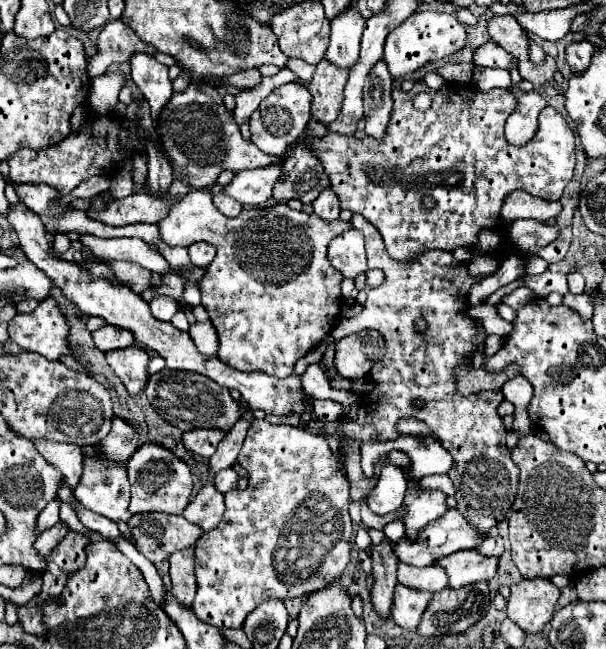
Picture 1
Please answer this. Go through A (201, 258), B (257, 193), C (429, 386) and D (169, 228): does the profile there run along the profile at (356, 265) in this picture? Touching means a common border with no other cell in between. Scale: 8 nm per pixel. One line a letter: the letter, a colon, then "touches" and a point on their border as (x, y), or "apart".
A: apart
B: apart
C: touches (363, 244)
D: touches (328, 258)

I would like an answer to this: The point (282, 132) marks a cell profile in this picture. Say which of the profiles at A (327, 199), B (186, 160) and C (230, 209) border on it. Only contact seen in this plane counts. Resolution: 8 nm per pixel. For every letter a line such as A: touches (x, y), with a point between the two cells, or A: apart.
A: apart
B: touches (262, 151)
C: apart

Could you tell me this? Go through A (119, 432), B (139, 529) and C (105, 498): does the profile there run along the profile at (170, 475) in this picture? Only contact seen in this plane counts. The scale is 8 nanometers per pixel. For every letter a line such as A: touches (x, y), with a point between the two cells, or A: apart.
A: touches (132, 454)
B: touches (158, 511)
C: touches (129, 489)

